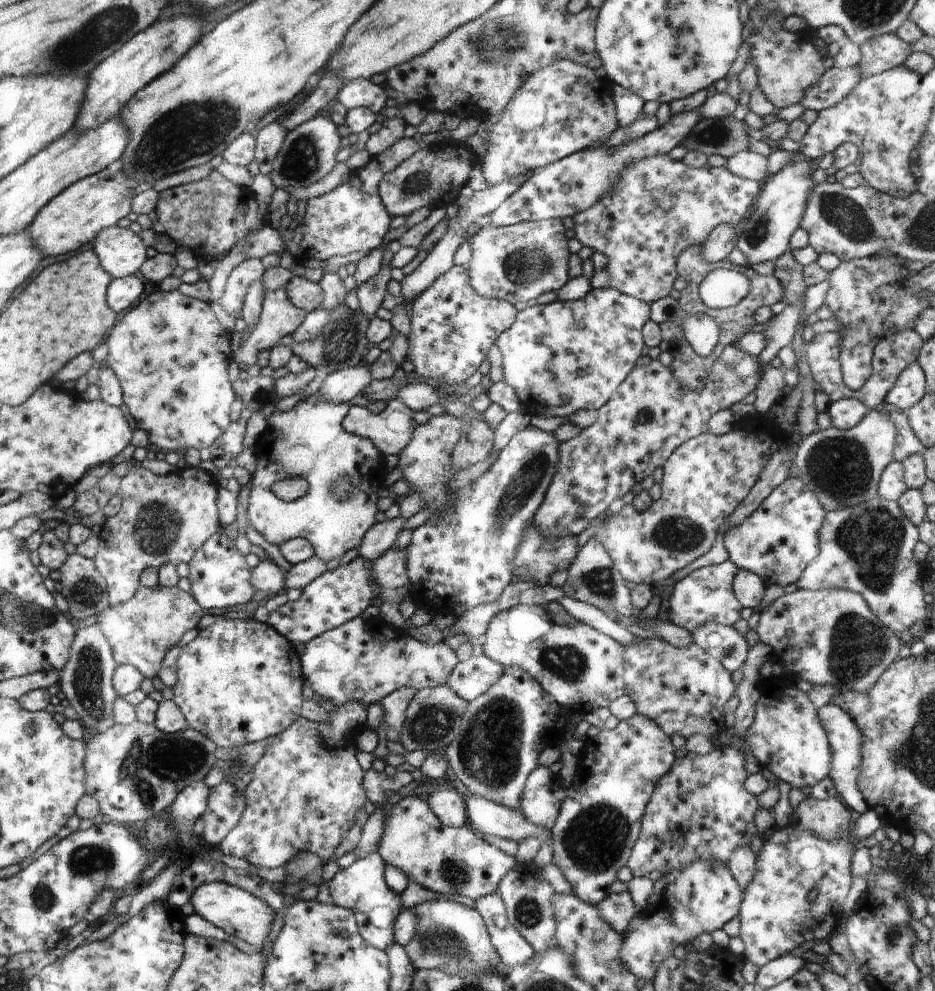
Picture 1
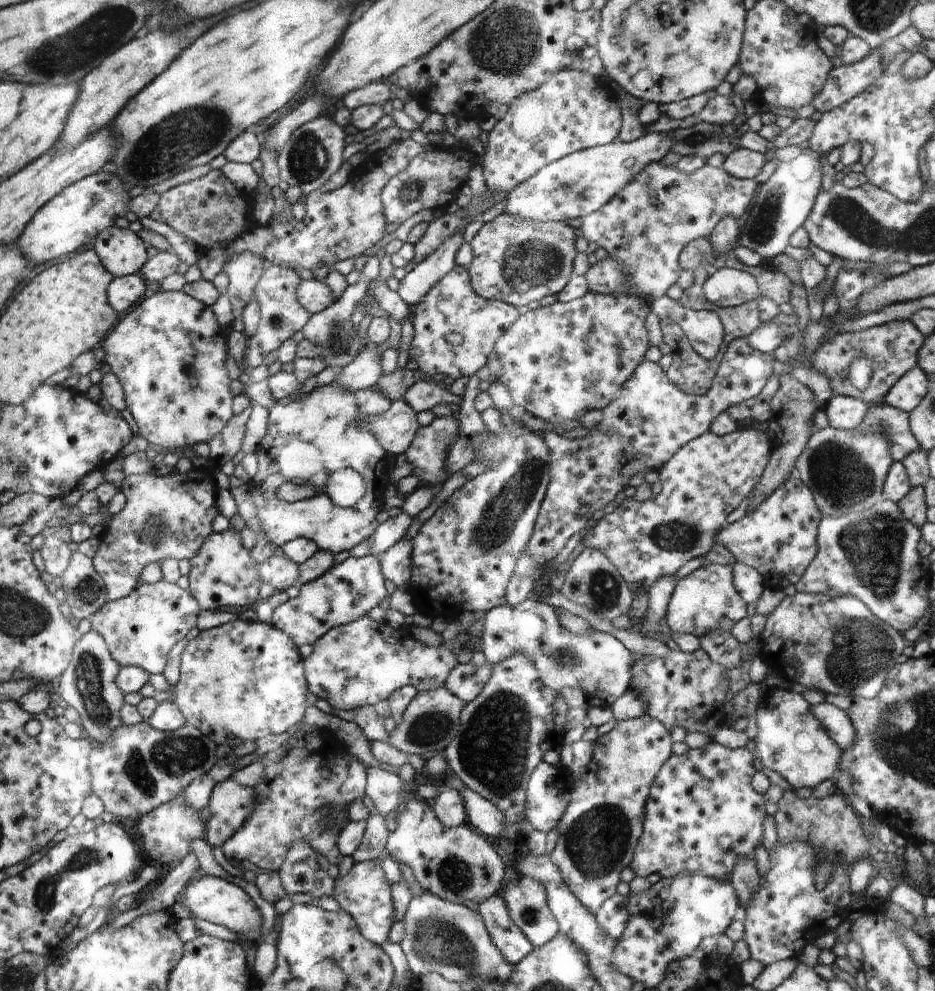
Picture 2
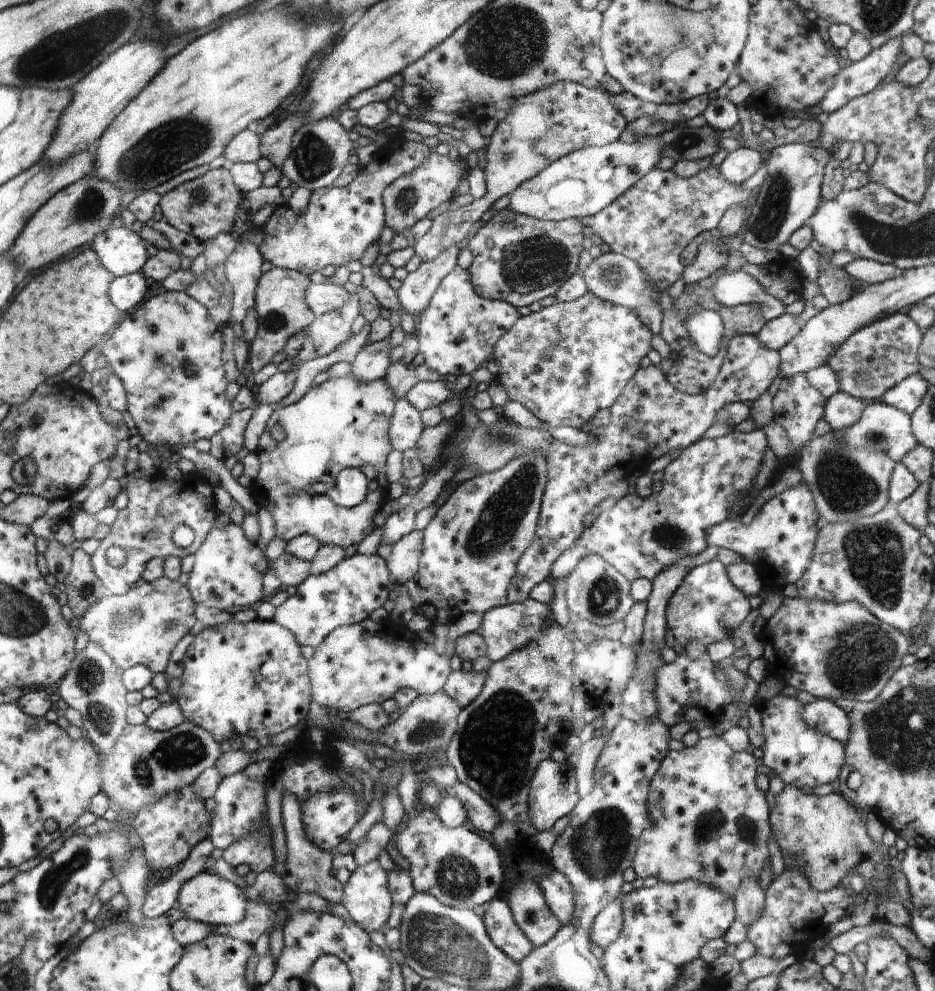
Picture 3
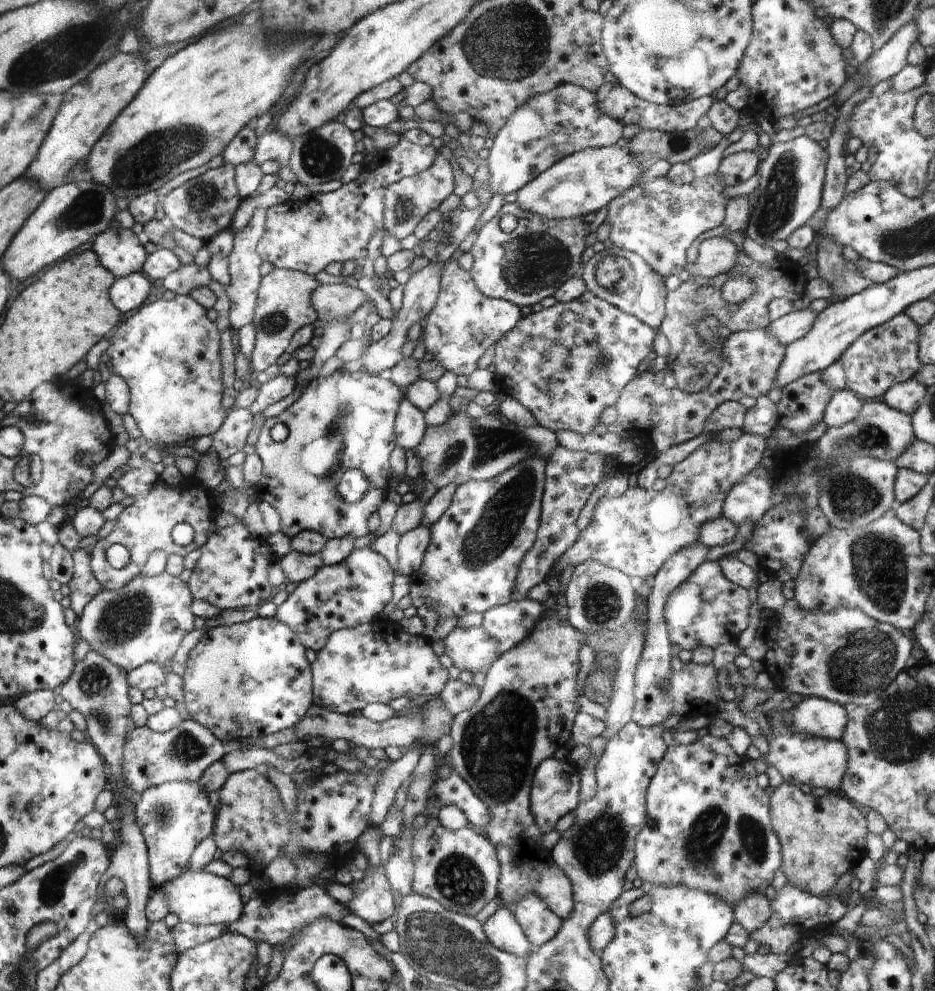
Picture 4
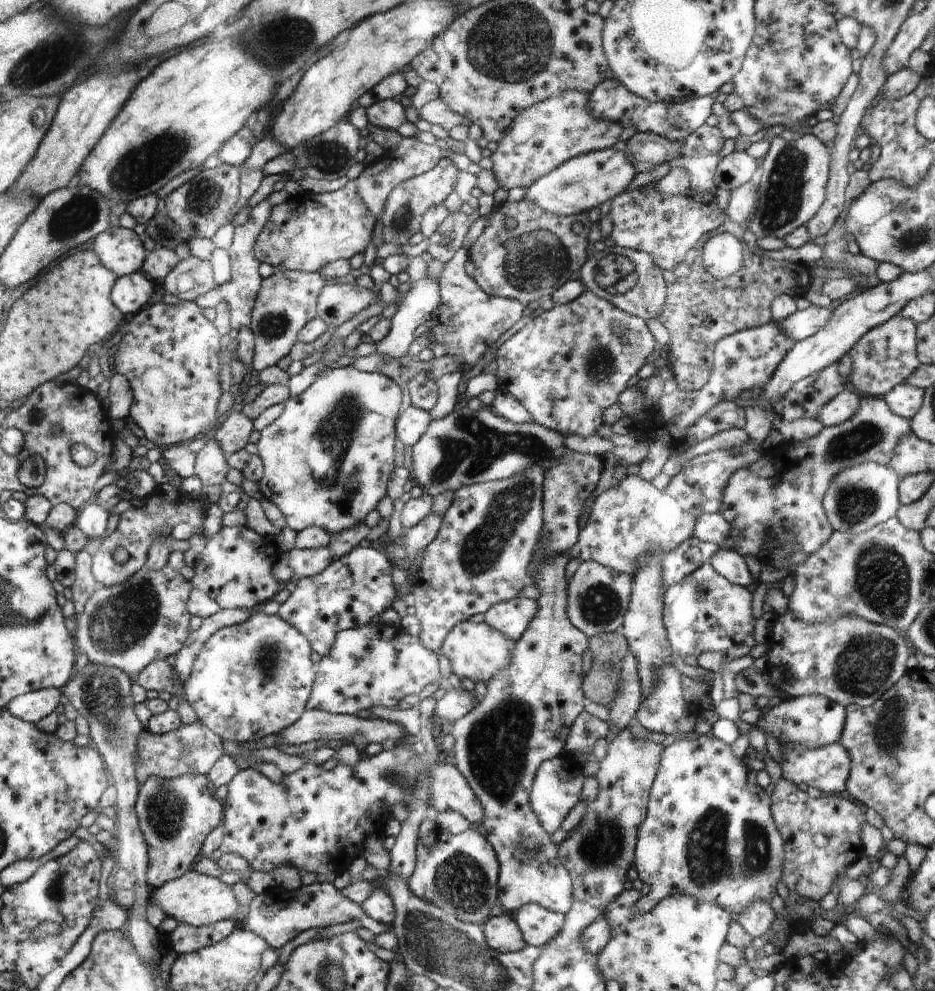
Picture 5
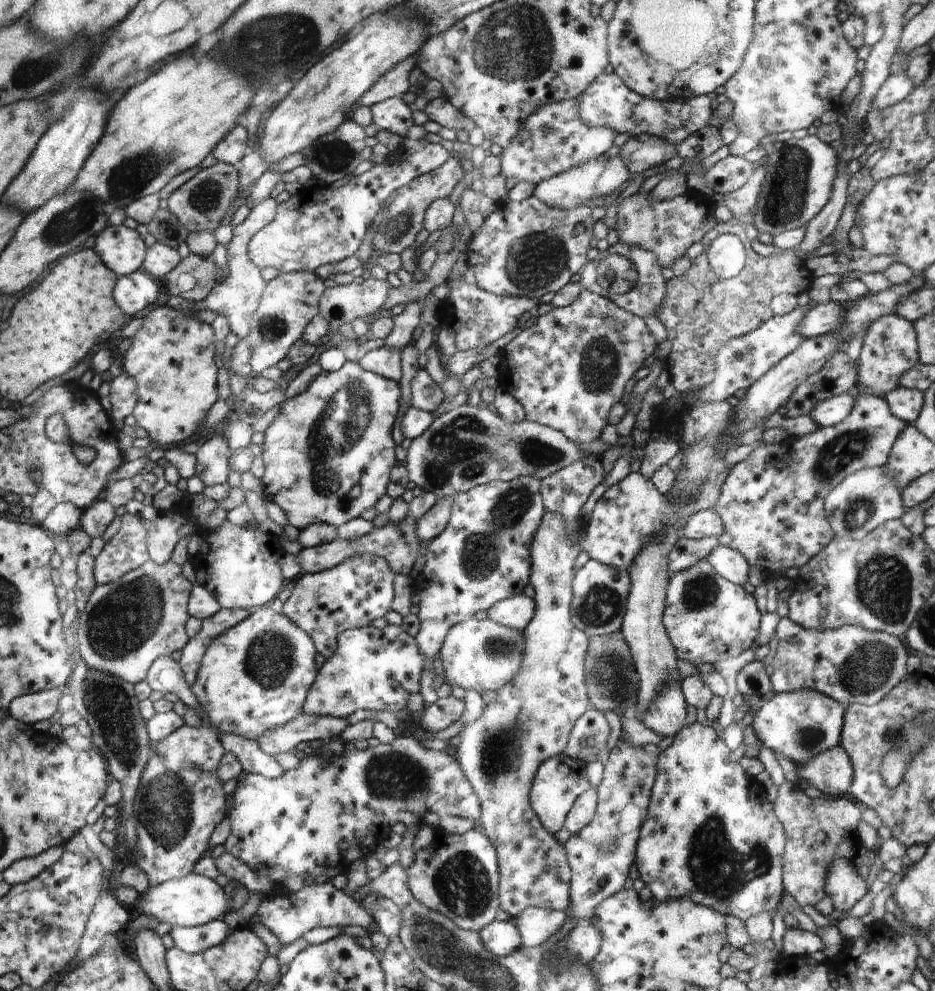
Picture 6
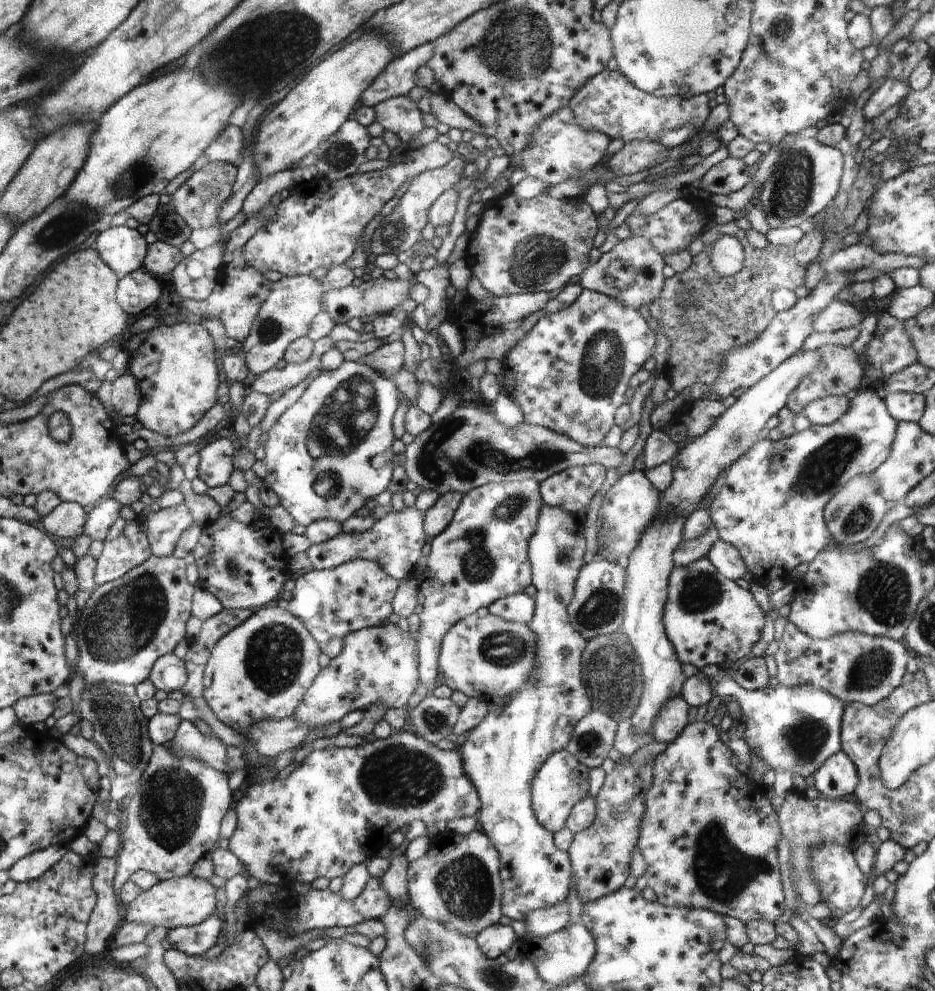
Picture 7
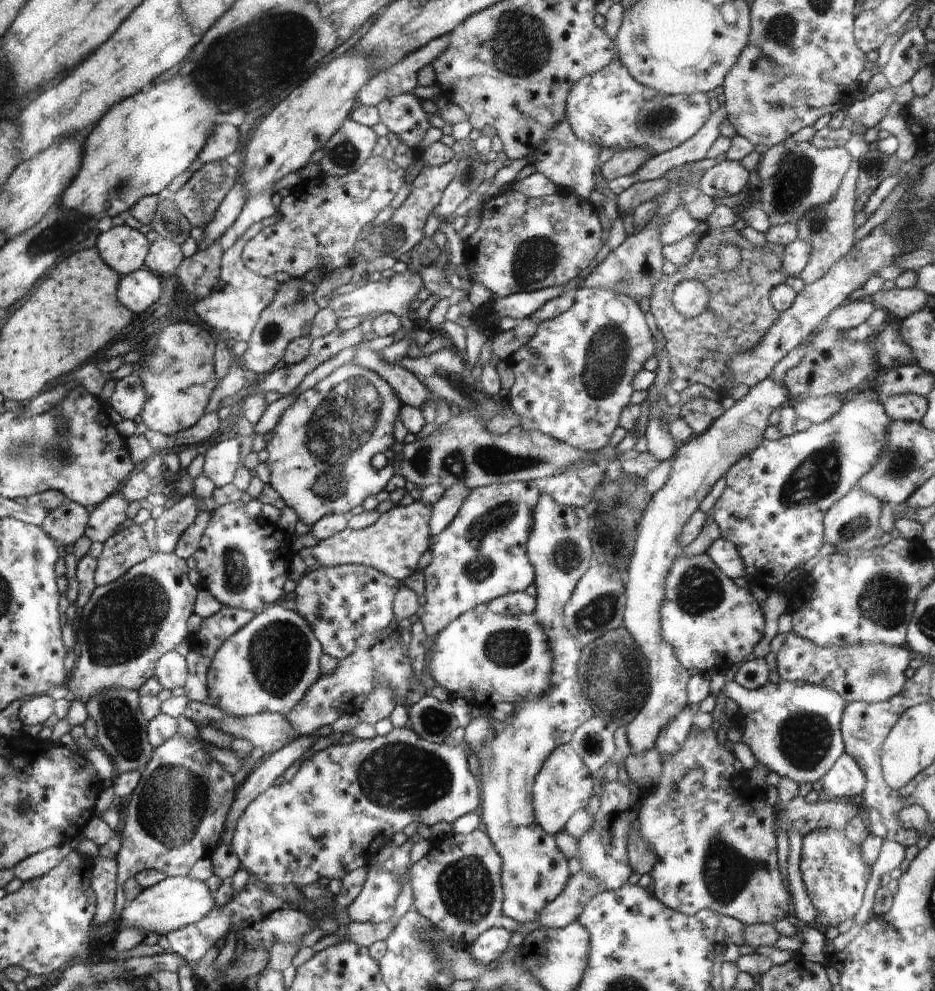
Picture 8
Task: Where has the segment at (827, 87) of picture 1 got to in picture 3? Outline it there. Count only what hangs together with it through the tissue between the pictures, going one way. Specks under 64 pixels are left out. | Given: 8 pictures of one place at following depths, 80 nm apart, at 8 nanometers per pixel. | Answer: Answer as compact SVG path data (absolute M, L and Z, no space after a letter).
M902 36L888 40L884 46L873 49L863 60L853 62L849 66L841 68L838 74L834 76L832 86L828 88L824 98L818 104L822 111L824 113L835 112L838 108L842 108L844 104L850 102L850 100L871 92L880 82L883 82L894 68L898 68L898 56L903 52L900 40L902 40Z

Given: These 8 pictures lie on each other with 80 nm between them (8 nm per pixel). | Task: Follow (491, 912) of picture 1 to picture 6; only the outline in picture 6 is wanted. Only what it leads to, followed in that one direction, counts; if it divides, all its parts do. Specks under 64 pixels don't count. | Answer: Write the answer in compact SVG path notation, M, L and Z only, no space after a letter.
M496 919L482 928L480 940L496 958L510 955L523 946L518 928L509 921L500 922Z

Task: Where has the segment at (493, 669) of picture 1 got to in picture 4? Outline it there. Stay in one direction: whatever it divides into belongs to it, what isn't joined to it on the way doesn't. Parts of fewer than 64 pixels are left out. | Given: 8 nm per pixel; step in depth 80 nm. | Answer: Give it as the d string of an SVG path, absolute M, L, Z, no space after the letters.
M449 679L440 692L440 700L444 700L444 708L456 715L474 706L474 702L480 697L481 689L473 683L460 682Z

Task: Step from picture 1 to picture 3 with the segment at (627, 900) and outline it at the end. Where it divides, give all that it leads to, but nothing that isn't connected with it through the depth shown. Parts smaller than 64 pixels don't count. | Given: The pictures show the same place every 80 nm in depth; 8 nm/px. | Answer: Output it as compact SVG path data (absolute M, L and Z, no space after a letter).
M617 900L606 904L596 916L589 934L590 943L604 949L614 943L622 928L622 906Z

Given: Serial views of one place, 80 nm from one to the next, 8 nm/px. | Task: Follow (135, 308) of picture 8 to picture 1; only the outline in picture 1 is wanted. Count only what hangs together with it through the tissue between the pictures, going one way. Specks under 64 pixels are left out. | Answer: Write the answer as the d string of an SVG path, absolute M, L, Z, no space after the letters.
M137 275L114 278L106 290L106 304L113 312L128 310L144 292L144 284Z

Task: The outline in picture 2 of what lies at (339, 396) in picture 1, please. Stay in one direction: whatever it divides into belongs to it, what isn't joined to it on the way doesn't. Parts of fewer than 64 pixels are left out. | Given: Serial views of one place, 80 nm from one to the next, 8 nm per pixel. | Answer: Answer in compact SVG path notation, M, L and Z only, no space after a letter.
M367 343L360 354L334 376L332 383L338 384L348 392L360 392L374 387L378 378L383 376L380 366L381 355L376 352L376 347Z

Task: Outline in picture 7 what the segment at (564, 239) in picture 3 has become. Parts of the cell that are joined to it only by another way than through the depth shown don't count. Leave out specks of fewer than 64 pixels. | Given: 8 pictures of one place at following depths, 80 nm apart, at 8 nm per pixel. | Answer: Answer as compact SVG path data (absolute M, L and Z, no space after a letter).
M510 194L497 198L486 205L480 215L479 225L470 237L463 260L482 287L496 297L558 291L588 268L589 252L594 248L594 237L599 230L597 218L583 197L556 200L548 194L540 194L531 200L520 200Z

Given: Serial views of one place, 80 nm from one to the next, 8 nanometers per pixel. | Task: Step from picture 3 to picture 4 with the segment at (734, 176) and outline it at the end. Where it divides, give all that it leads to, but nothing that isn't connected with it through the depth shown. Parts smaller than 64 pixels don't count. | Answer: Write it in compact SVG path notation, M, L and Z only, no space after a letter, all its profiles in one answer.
M743 151L724 156L717 171L720 184L735 186L754 176L761 164L758 155L754 151Z

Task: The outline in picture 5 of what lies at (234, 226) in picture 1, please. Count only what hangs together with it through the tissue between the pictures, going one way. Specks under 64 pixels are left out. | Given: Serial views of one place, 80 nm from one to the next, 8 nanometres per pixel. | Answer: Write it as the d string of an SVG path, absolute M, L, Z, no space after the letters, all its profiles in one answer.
M222 163L212 169L201 169L196 178L188 180L174 192L165 197L167 217L179 228L180 233L186 238L207 238L226 226L232 206L238 202L238 186L240 186L240 170L238 167Z

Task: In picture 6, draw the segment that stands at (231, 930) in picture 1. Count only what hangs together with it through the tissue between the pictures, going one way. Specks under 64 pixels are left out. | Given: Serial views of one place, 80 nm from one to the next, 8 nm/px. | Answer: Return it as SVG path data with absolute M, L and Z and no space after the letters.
M192 873L183 878L150 887L146 893L140 895L138 910L142 914L158 918L159 922L168 922L172 927L201 926L211 923L212 920L222 919L230 908L233 908L233 900L228 897L224 889L215 880Z

